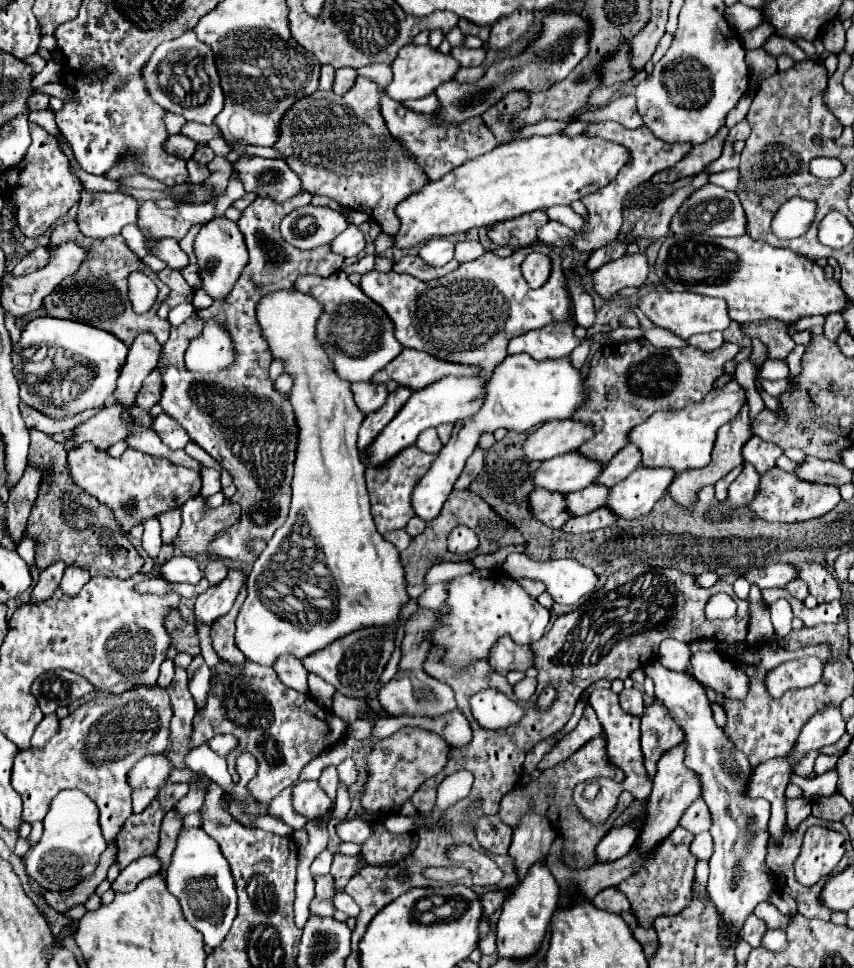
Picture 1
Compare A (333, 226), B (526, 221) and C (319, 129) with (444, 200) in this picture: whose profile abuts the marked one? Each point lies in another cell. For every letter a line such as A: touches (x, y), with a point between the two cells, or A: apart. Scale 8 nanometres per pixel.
A: apart
B: touches (517, 216)
C: touches (403, 200)

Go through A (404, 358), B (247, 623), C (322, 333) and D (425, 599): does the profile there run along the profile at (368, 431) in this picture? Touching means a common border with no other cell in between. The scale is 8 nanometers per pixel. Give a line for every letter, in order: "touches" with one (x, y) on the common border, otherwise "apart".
A: touches (407, 386)
B: touches (357, 433)
C: apart
D: apart

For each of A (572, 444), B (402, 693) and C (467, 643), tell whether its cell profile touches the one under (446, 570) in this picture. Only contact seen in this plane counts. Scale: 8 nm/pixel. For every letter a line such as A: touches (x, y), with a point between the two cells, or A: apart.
A: apart
B: apart
C: touches (462, 574)

